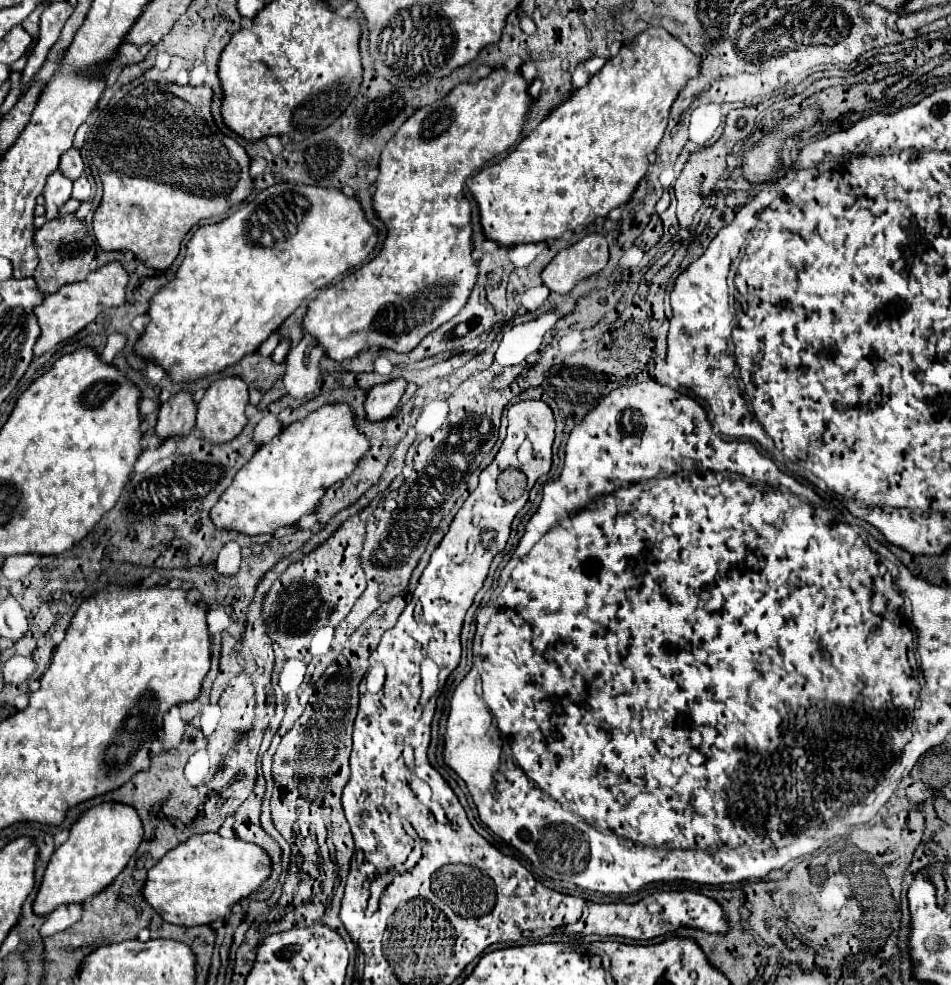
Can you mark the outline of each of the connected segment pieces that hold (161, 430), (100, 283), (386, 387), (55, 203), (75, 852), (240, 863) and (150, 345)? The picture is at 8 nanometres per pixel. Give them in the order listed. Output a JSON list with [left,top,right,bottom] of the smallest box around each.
[[155,390,197,438],[35,262,129,356],[365,378,407,422],[43,170,73,220],[33,802,143,914],[143,834,271,926],[135,182,379,382]]

